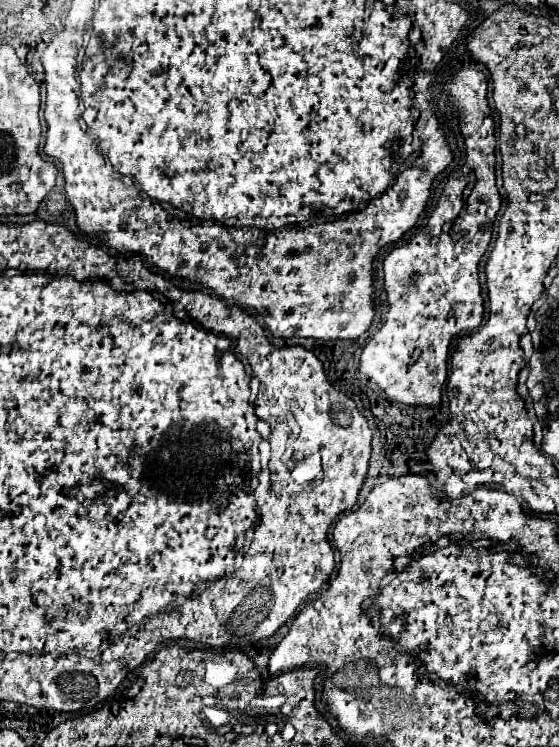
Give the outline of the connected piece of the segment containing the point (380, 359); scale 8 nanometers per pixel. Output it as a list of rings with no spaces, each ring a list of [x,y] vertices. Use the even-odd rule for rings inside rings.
[[[464,68],[456,74],[448,74],[448,84],[444,84],[446,92],[450,92],[450,100],[460,116],[460,130],[466,138],[466,164],[458,174],[454,174],[444,194],[432,212],[428,226],[418,232],[408,244],[394,248],[384,260],[384,290],[388,294],[388,318],[382,328],[370,338],[370,342],[362,350],[360,372],[374,380],[392,400],[410,404],[410,406],[440,406],[440,390],[446,380],[446,356],[448,346],[460,330],[474,330],[480,326],[484,318],[484,300],[478,284],[478,262],[488,250],[492,240],[494,218],[500,210],[500,194],[496,188],[494,176],[494,150],[497,139],[494,133],[494,118],[488,106],[488,80],[484,72]]]

